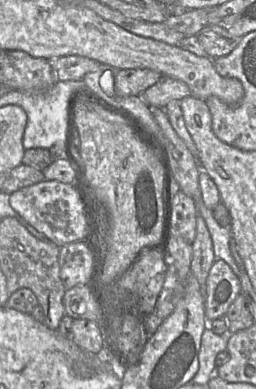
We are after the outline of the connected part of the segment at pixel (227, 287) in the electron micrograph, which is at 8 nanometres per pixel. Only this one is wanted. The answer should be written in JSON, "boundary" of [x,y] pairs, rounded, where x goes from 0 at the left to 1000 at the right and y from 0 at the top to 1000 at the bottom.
{"boundary":[[[840,663],[805,725],[801,810],[813,828],[879,812],[938,753],[930,710],[879,671]]]}

